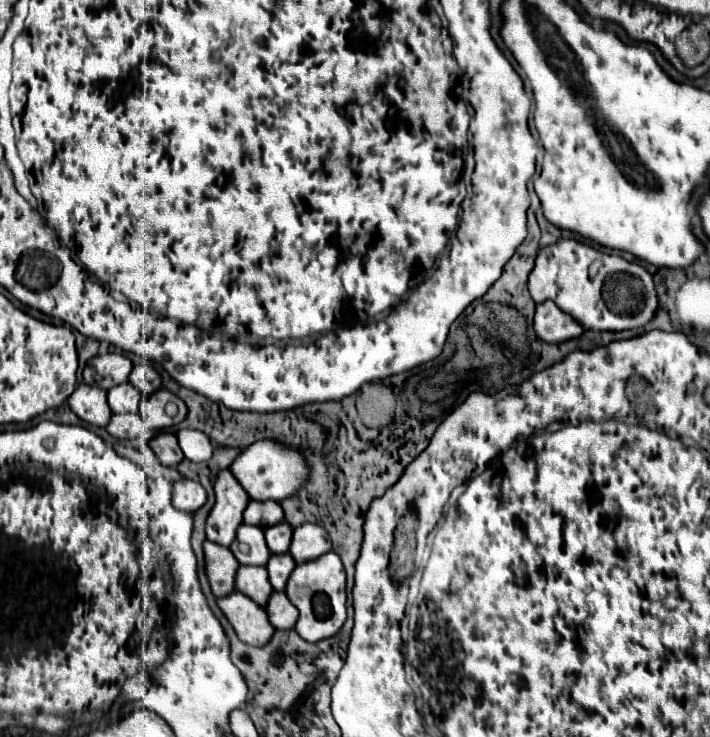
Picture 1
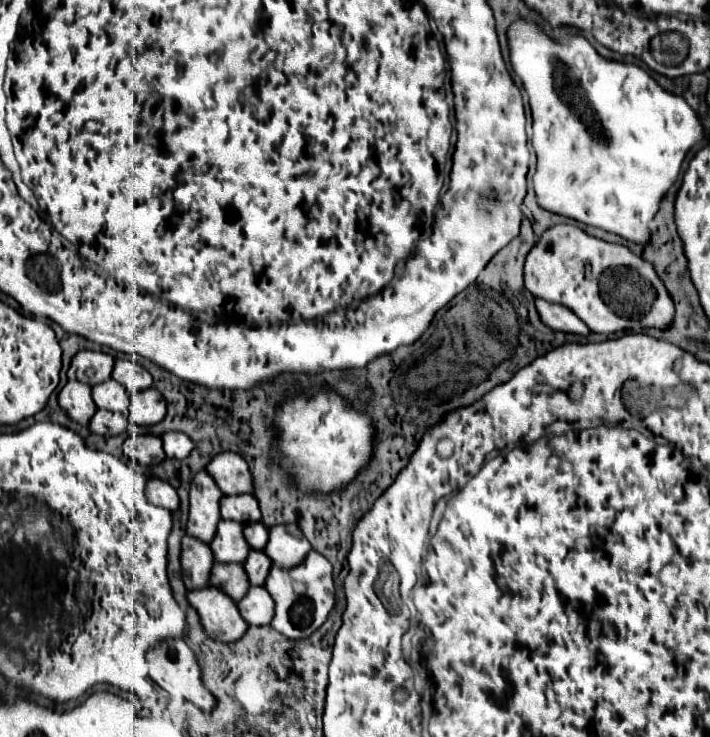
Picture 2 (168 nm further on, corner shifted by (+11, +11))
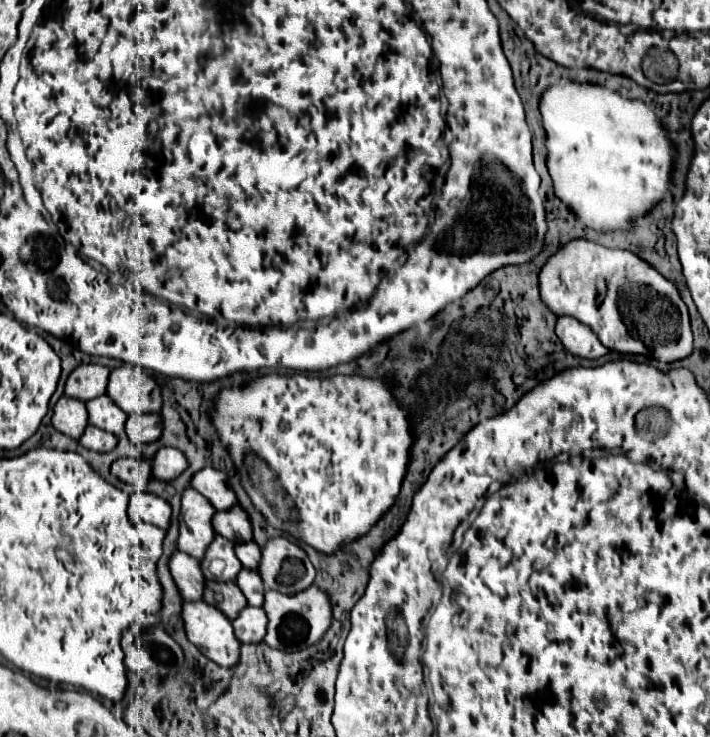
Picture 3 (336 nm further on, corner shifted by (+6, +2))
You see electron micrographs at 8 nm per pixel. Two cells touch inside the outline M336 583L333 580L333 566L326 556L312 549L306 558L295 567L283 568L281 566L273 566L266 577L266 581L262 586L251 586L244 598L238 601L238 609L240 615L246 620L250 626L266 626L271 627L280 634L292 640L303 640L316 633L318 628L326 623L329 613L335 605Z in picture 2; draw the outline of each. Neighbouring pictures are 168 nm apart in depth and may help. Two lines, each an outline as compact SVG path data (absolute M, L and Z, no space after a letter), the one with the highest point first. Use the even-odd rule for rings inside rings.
M314 549L295 567L273 566L263 586L275 602L271 627L292 640L307 639L316 633L326 623L335 605L336 583L332 563Z
M263 585L251 586L237 605L240 615L250 626L266 626L274 618L275 602Z

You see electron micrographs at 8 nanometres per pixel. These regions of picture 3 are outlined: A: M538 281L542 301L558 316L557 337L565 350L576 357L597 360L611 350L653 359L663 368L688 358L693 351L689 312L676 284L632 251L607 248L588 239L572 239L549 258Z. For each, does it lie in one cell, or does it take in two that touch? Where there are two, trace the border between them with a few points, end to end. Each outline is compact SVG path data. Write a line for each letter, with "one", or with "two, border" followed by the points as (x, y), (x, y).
A: two, border (558, 317), (567, 315), (577, 318), (609, 350)

